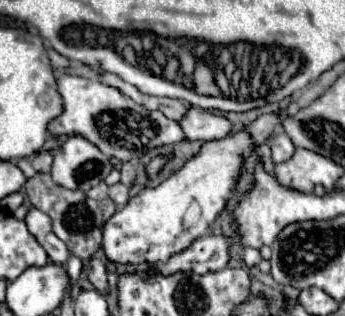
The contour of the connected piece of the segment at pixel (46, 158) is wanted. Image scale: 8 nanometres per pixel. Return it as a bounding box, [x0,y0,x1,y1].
[32,152,52,172]

